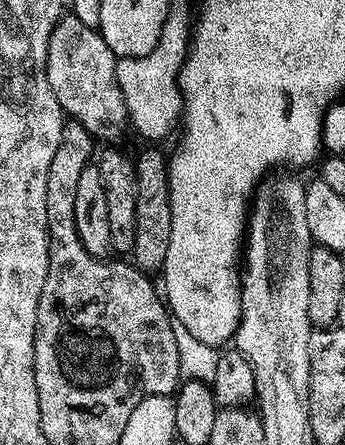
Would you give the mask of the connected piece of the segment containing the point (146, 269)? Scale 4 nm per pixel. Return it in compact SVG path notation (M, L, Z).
M144 146L140 153L135 153L136 169L136 225L134 226L134 246L130 253L131 263L145 274L156 274L166 262L166 250L170 250L170 198L168 197L168 161L160 146Z

